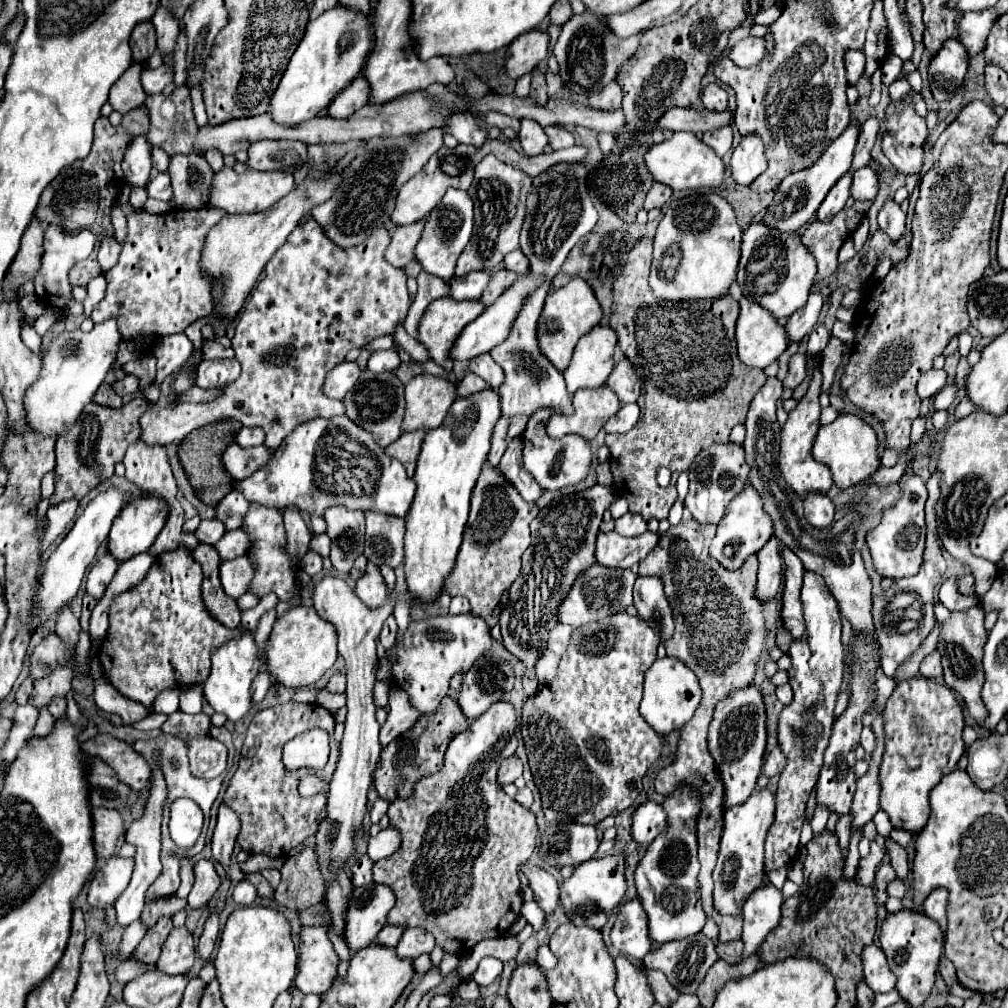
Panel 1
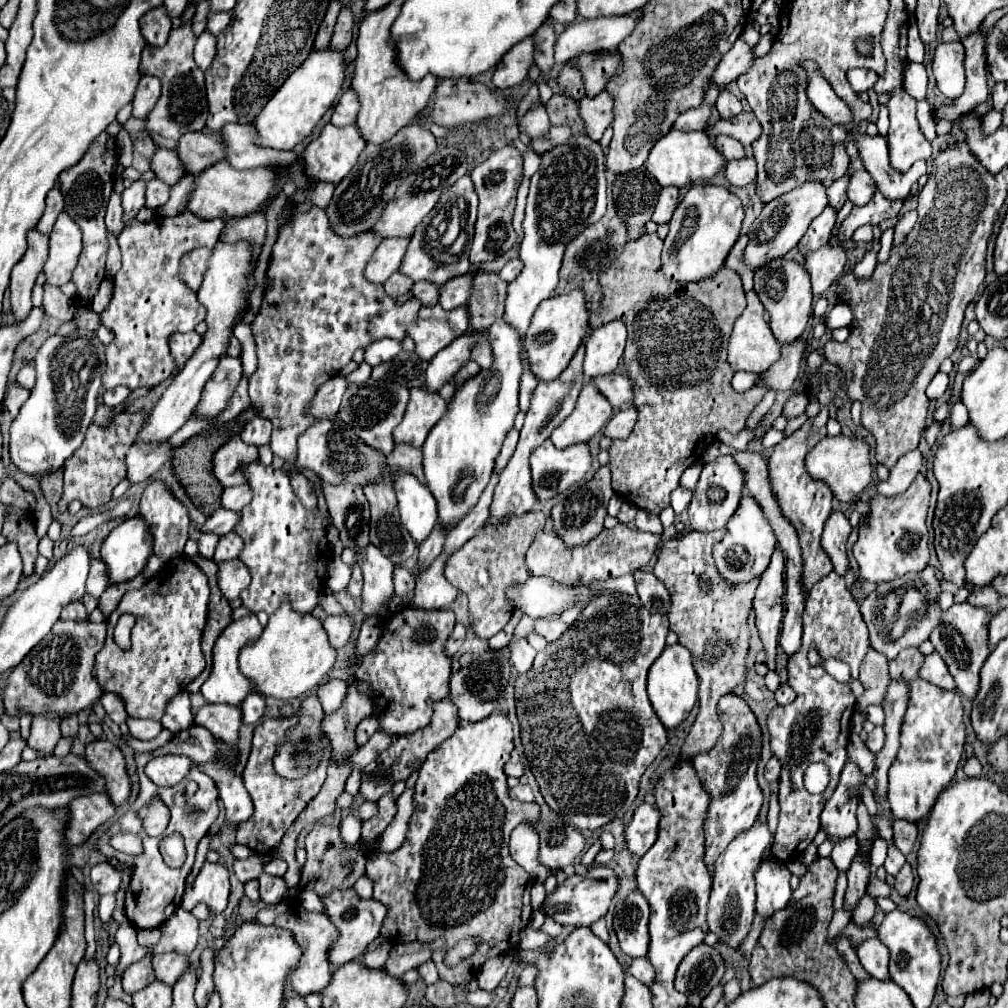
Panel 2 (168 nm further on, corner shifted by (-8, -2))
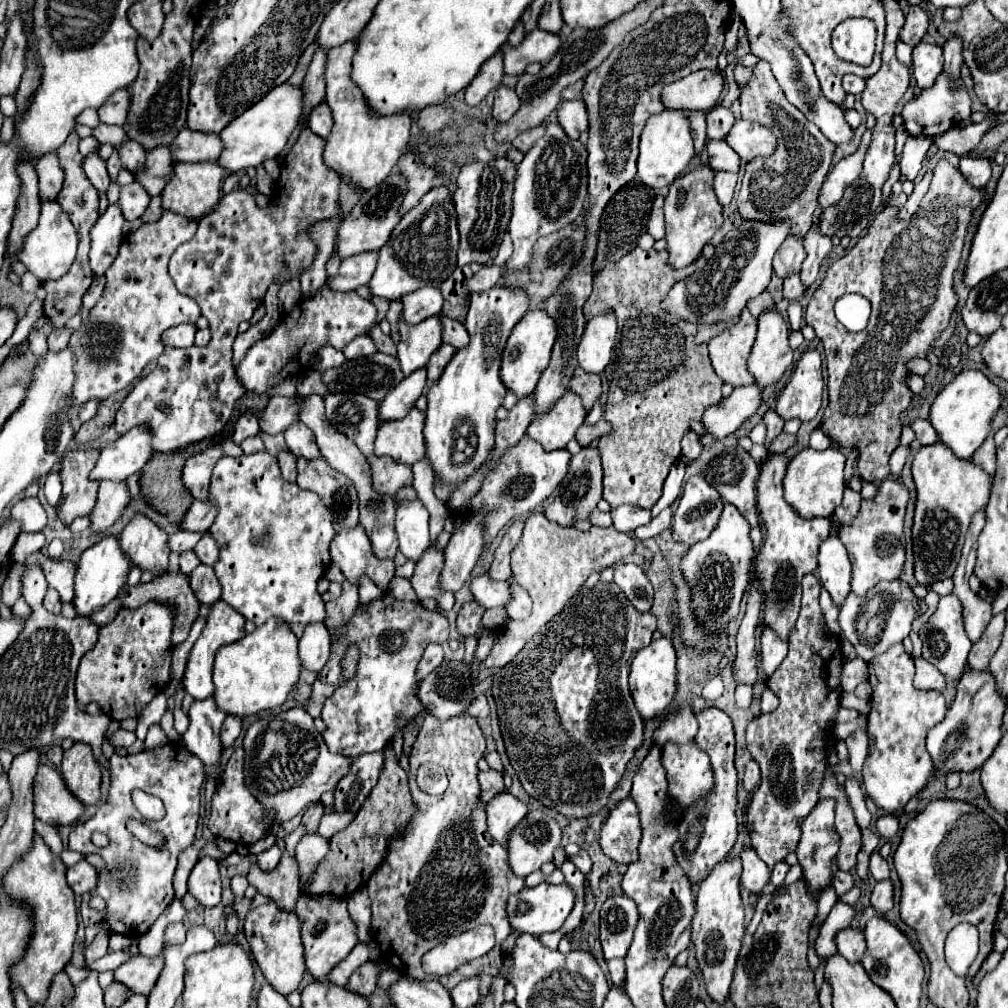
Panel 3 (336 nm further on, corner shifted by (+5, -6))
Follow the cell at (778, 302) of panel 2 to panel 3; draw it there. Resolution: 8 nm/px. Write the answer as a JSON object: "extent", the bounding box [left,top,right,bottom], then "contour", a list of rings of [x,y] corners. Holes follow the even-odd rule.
{"extent":[747,307,793,387],"contour":[[[773,307],[763,311],[759,317],[757,341],[747,361],[755,381],[761,387],[777,383],[787,367],[793,363],[793,351],[789,347],[789,329],[785,317]]]}

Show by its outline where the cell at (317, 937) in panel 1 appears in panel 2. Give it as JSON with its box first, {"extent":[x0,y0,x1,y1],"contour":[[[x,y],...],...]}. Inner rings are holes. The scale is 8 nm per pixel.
{"extent":[256,899,338,997],"contour":[[[286,899],[286,901],[280,901],[280,903],[272,905],[272,907],[260,909],[258,915],[256,915],[256,923],[260,923],[260,925],[276,925],[276,927],[288,929],[294,935],[294,941],[302,949],[302,957],[300,957],[298,965],[290,971],[288,981],[292,983],[292,989],[302,997],[306,997],[310,993],[320,993],[322,987],[326,987],[326,983],[330,981],[330,975],[332,975],[332,967],[330,967],[330,963],[326,959],[326,951],[330,947],[328,943],[338,937],[338,933],[334,931],[334,925],[330,923],[330,919],[326,919],[324,913],[306,911],[298,901],[292,903],[290,899]]]}

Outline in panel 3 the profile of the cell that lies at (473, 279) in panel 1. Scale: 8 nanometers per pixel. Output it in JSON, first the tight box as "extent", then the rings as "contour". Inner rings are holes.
{"extent":[401,287,443,323],"contour":[[[423,287],[409,295],[401,297],[403,301],[403,319],[407,323],[419,323],[427,317],[439,315],[443,307],[441,291],[437,287]]]}

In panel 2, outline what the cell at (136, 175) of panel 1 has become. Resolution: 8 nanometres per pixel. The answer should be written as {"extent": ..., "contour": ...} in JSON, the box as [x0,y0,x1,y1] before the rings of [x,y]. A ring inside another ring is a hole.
{"extent":[122,179,146,227],"contour":[[[138,179],[122,193],[122,209],[124,209],[124,227],[130,227],[130,223],[136,219],[136,213],[144,207],[144,187],[146,183]]]}

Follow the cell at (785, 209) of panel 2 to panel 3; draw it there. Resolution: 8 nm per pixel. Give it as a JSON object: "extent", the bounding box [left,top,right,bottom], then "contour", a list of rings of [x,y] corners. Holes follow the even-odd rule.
{"extent":[661,219,791,323],"contour":[[[785,219],[773,223],[743,221],[737,229],[725,235],[721,245],[717,245],[713,259],[707,261],[707,267],[701,271],[701,279],[697,271],[689,279],[675,283],[661,307],[669,313],[697,323],[719,323],[733,315],[739,315],[749,299],[757,297],[767,289],[773,275],[773,255],[789,233],[791,223]]]}

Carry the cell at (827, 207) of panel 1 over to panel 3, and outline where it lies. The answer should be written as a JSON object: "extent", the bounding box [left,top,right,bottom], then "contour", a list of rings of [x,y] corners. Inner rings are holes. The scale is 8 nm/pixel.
{"extent":[773,235,807,279],"contour":[[[789,235],[773,259],[773,271],[783,279],[793,275],[793,273],[799,273],[805,257],[807,257],[807,253],[803,247],[803,239]]]}

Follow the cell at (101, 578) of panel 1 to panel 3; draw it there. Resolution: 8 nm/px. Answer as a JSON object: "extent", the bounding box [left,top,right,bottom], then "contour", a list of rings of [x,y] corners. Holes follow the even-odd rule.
{"extent":[29,551,77,603],"contour":[[[41,551],[33,553],[29,557],[29,561],[39,561],[41,563],[49,587],[59,591],[63,603],[73,599],[73,595],[75,595],[73,579],[75,579],[75,569],[77,569],[77,565],[73,561],[53,561],[53,559],[45,557]]]}

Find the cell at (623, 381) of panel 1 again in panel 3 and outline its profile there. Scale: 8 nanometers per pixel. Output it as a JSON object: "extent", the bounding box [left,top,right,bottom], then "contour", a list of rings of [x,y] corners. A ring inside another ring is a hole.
{"extent":[569,369,603,411],"contour":[[[577,369],[577,371],[575,371],[575,375],[573,375],[571,383],[569,383],[569,389],[583,399],[583,405],[585,405],[587,411],[595,405],[595,401],[597,401],[597,399],[601,397],[601,393],[603,393],[599,375],[585,373],[583,369]]]}

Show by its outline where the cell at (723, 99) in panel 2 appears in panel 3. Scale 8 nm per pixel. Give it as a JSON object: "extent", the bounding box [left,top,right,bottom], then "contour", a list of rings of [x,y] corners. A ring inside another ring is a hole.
{"extent":[707,105,735,139],"contour":[[[723,105],[709,109],[707,111],[707,137],[709,139],[725,139],[733,121],[735,121],[735,117],[733,117],[731,109],[727,109]]]}

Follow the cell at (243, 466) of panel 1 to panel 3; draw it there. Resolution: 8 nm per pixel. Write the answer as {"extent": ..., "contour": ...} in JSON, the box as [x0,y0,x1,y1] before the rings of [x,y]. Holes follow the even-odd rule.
{"extent":[183,439,243,499],"contour":[[[231,439],[209,447],[207,451],[193,455],[185,467],[183,467],[183,483],[189,489],[189,493],[195,499],[207,499],[209,497],[209,483],[211,483],[211,473],[213,467],[217,465],[217,461],[223,455],[231,455],[231,457],[241,457],[243,449],[239,445],[235,445]]]}

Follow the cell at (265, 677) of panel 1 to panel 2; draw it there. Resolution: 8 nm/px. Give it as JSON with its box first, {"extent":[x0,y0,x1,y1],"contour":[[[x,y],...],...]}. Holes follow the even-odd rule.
{"extent":[242,693,264,723],"contour":[[[250,693],[244,701],[242,701],[242,721],[244,723],[258,723],[262,713],[264,713],[264,699],[262,695],[254,695]]]}

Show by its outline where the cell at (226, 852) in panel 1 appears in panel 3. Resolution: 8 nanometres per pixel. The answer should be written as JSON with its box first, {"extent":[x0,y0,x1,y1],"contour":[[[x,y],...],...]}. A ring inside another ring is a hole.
{"extent":[181,697,225,785],"contour":[[[213,697],[203,701],[193,701],[189,709],[189,729],[181,737],[181,745],[197,755],[209,775],[209,779],[215,781],[215,785],[221,783],[221,725],[225,721],[225,711],[217,711],[217,705],[213,703]]]}

